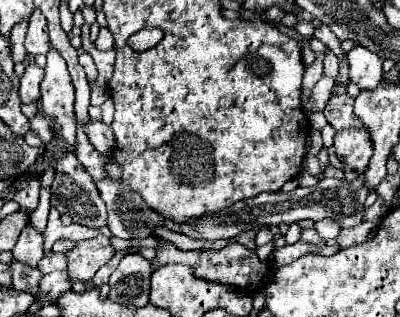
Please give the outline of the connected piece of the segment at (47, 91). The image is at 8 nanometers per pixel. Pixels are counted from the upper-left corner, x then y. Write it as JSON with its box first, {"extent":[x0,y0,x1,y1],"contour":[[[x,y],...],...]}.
{"extent":[42,47,76,147],"contour":[[[50,47],[46,53],[48,63],[42,79],[42,111],[50,119],[60,123],[60,135],[68,145],[76,147],[76,123],[74,123],[74,87],[62,55]]]}

